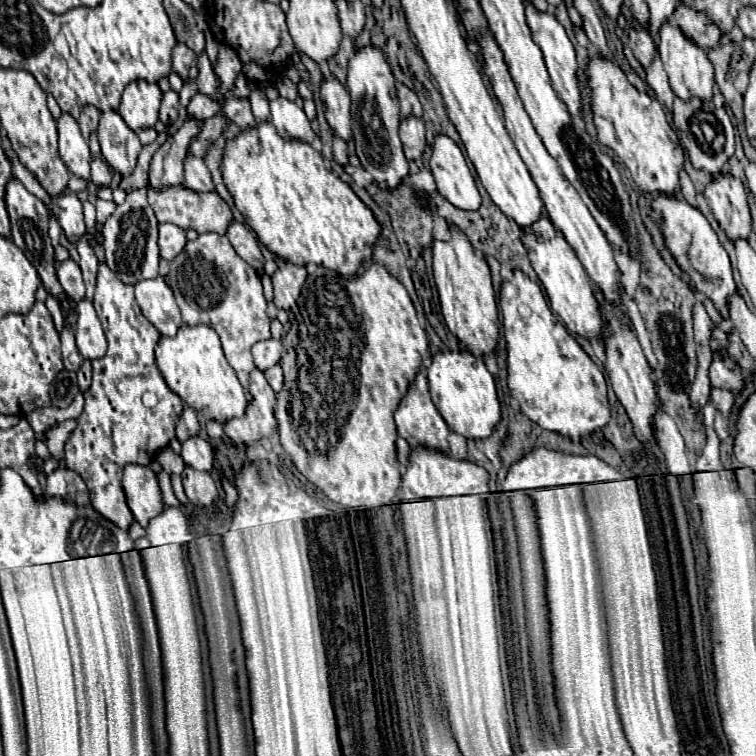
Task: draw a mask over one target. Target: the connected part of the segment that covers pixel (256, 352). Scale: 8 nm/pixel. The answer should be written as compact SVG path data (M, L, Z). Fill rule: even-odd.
M275 339L259 341L259 343L253 345L251 353L253 353L255 365L261 371L265 371L265 369L269 369L269 367L279 363L279 359L281 359L281 341L275 341Z

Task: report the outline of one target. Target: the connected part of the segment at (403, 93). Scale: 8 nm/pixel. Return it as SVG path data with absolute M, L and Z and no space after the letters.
M399 83L397 85L397 97L399 97L399 105L401 105L401 117L409 117L409 115L421 117L421 103L409 87Z

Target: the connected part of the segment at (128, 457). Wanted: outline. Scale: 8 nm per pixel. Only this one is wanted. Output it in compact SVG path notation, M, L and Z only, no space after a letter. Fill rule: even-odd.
M99 263L97 289L93 297L97 317L103 325L109 349L105 357L93 361L93 383L85 393L85 409L77 427L65 443L65 465L79 473L91 497L91 505L103 517L127 531L133 515L125 503L121 475L125 465L149 465L159 449L167 447L175 435L175 423L183 411L183 401L167 387L157 369L153 349L161 333L147 321L135 301L133 285L123 285L107 263ZM145 391L157 393L157 407L149 409L141 397ZM151 445L151 459L149 459Z

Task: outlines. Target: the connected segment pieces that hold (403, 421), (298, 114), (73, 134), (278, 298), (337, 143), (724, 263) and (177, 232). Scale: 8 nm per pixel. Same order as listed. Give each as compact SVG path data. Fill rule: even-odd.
M425 367L419 369L417 377L413 379L413 383L409 385L407 393L403 395L397 411L393 413L395 417L395 425L397 425L397 433L399 437L403 437L411 447L415 445L425 445L431 449L439 449L443 453L449 453L449 445L447 445L447 435L449 435L449 427L443 421L443 417L439 415L439 411L435 409L431 397L429 397L429 389L427 389L427 371Z
M285 97L271 101L271 123L275 125L277 133L285 139L301 139L307 143L315 139L305 111L295 101L289 101Z
M61 113L57 119L59 131L59 155L67 169L77 177L89 179L89 141L81 135L77 121L69 113Z
M287 261L285 267L279 267L271 277L273 289L275 289L273 303L279 309L289 309L291 305L295 305L301 293L301 285L305 283L305 277L307 277L307 271L303 265L293 265Z
M333 137L333 157L339 165L347 165L347 143L341 137Z
M659 195L653 199L651 203L651 217L655 221L663 219L661 223L661 231L665 235L667 247L673 253L677 265L691 277L691 281L695 283L695 289L703 295L707 295L715 309L721 313L723 319L729 319L729 309L727 309L727 301L731 301L731 293L737 293L737 285L733 281L733 273L731 273L731 263L729 263L729 255L723 249L723 245L719 243L717 233L713 231L713 227L709 225L709 221L701 215L699 209L691 207L685 201L679 201L675 197L665 197Z
M171 223L159 225L159 249L161 249L163 259L171 261L173 257L177 257L183 251L185 243L187 243L187 237L181 227L171 225Z

